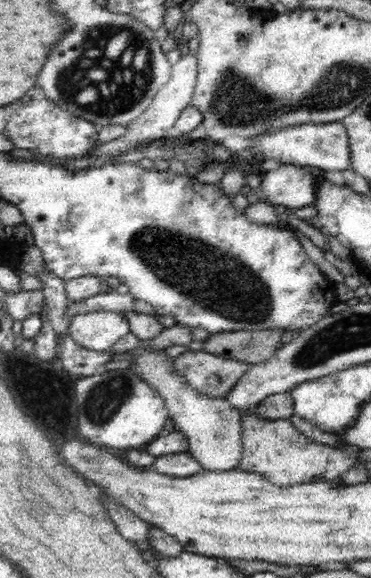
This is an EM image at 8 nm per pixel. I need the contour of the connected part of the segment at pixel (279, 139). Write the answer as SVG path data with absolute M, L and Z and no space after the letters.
M340 121L321 124L297 124L289 127L259 132L253 145L253 157L263 151L271 159L279 159L287 165L313 165L313 169L325 173L340 173L350 168L350 153L346 133Z

